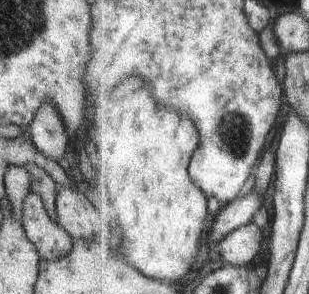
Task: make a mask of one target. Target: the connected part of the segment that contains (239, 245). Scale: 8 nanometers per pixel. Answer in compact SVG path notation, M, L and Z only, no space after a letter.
M256 222L234 231L220 245L223 259L233 265L249 265L261 253L263 229Z

